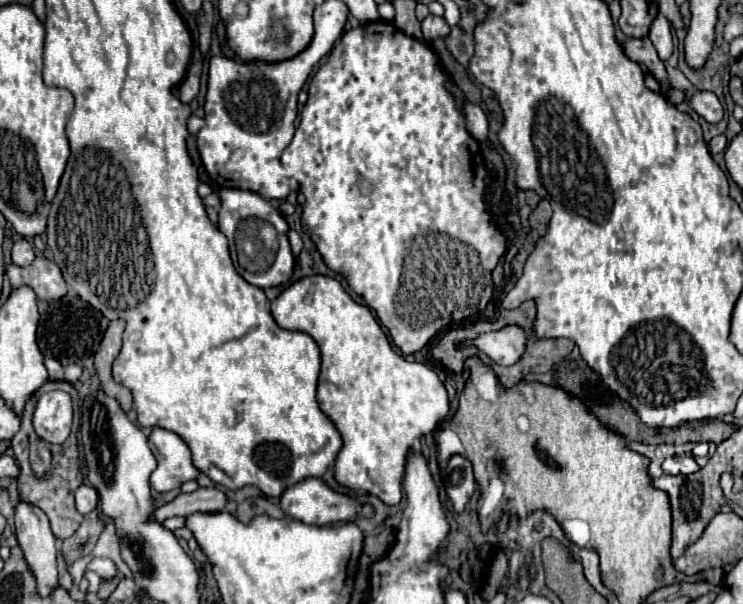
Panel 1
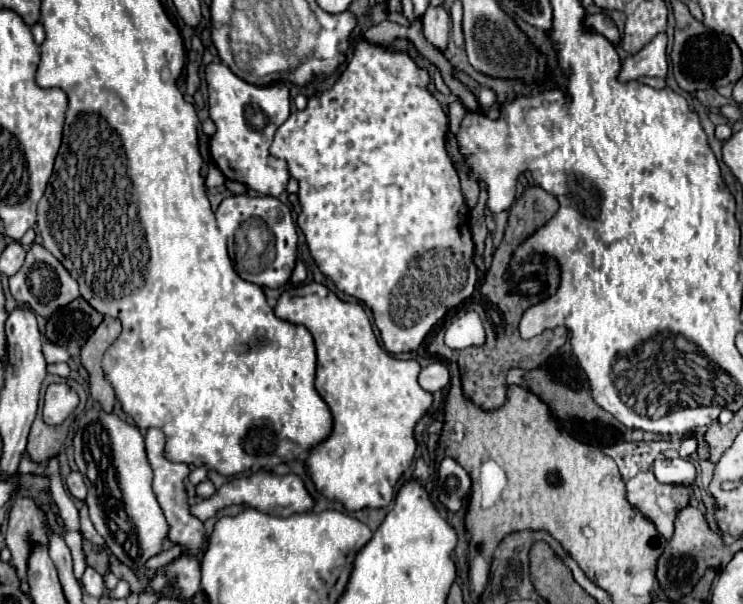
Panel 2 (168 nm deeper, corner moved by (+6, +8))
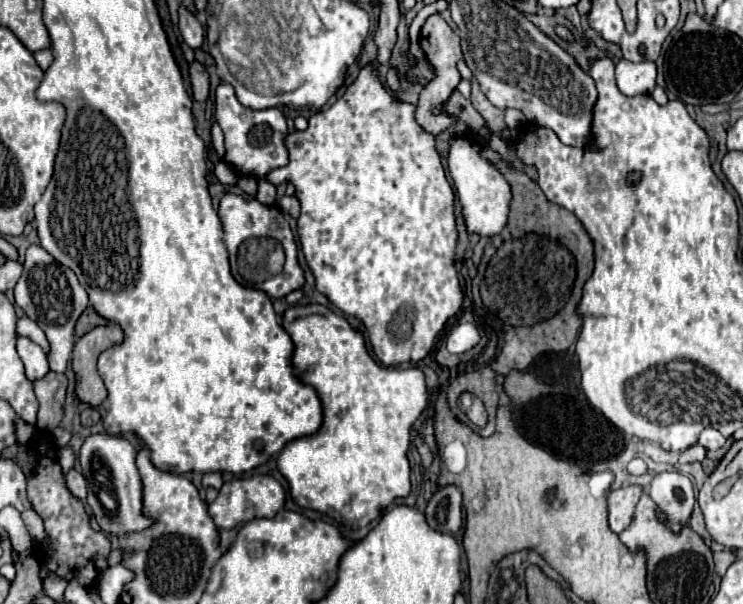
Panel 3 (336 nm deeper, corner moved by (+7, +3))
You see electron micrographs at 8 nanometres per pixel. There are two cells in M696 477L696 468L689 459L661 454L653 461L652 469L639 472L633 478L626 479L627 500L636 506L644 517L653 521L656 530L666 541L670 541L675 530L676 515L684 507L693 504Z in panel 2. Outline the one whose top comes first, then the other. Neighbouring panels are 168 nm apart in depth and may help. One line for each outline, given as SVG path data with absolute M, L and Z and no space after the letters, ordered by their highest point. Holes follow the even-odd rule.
M660 455L653 461L652 473L667 485L691 485L696 482L696 468L689 459Z
M652 469L626 479L627 500L636 506L644 517L653 521L656 530L666 541L672 538L678 512L693 504L695 487L695 483L667 485L667 483L658 482Z

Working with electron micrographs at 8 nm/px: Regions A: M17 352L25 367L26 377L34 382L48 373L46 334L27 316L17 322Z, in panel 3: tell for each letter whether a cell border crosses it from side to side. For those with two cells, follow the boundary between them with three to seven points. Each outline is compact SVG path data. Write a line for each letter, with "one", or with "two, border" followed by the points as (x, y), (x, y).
A: two, border (17, 336), (26, 336), (36, 342), (46, 352)

